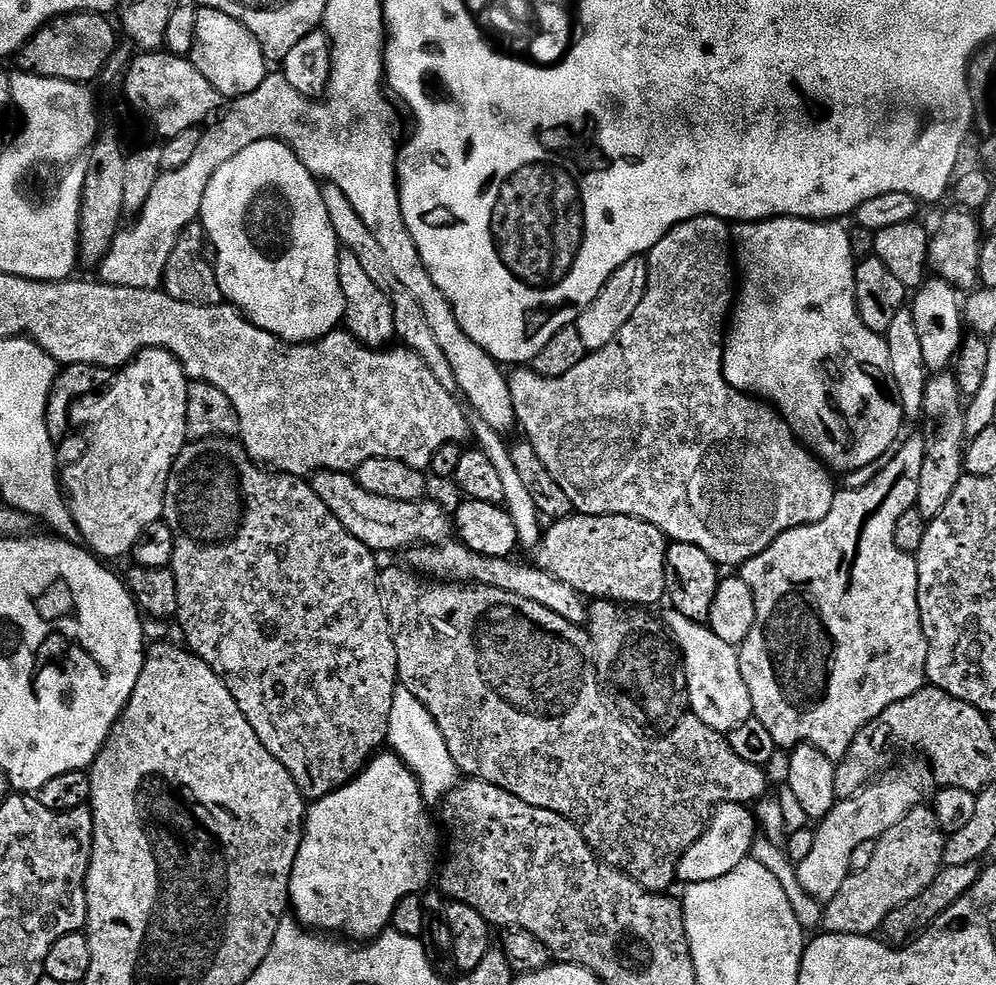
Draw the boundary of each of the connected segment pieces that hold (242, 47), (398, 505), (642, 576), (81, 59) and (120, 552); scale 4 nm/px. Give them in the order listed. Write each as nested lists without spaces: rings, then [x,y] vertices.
[[[197,7],[196,13],[198,22],[194,26],[194,46],[190,59],[202,78],[206,78],[206,82],[210,82],[210,86],[214,86],[214,90],[218,90],[224,98],[254,94],[254,90],[258,90],[258,86],[262,86],[262,82],[270,75],[270,61],[265,58],[264,47],[260,45],[258,38],[254,38],[250,30],[242,26],[242,22],[230,18],[230,14],[222,14],[222,10]]]
[[[317,472],[310,480],[314,494],[326,502],[326,510],[372,552],[396,552],[415,545],[442,545],[453,535],[454,524],[431,498],[415,502],[394,502],[394,498],[378,498],[362,490],[352,472]]]
[[[573,514],[547,525],[538,547],[539,567],[584,598],[607,598],[629,606],[652,606],[666,596],[666,554],[670,541],[658,526],[633,516],[582,516]]]
[[[70,12],[67,16],[56,17],[38,29],[20,49],[19,71],[51,80],[69,80],[75,84],[91,85],[92,80],[99,81],[104,65],[117,47],[118,28],[108,19],[107,15],[99,12]]]
[[[147,348],[113,376],[116,377],[105,392],[97,391],[95,395],[74,402],[71,423],[80,427],[76,432],[76,453],[59,473],[68,508],[80,531],[80,540],[97,557],[108,562],[119,556],[127,557],[142,530],[163,517],[166,482],[172,463],[190,440],[186,416],[190,381],[174,354],[161,348]]]

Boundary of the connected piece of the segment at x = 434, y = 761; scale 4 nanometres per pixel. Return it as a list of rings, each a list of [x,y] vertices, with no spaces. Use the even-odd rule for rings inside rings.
[[[403,686],[397,687],[394,702],[390,706],[390,726],[388,727],[387,747],[396,753],[410,771],[416,775],[420,784],[420,793],[424,795],[424,803],[429,806],[439,805],[454,790],[462,779],[462,773],[456,767],[454,758],[450,758],[450,750],[446,750],[446,738],[442,738],[442,730],[438,730],[438,722],[406,690]]]

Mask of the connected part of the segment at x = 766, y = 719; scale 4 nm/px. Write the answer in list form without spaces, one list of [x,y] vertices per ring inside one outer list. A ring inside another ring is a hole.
[[[912,436],[908,441],[905,439],[900,444],[898,454],[894,457],[894,462],[890,462],[890,466],[886,466],[886,470],[882,470],[882,474],[878,474],[878,478],[874,478],[874,482],[870,482],[866,486],[862,486],[858,490],[840,490],[837,491],[834,502],[830,506],[830,514],[826,514],[826,518],[822,518],[817,524],[807,524],[806,526],[798,526],[794,530],[786,530],[775,542],[766,550],[762,550],[762,554],[758,554],[754,558],[750,558],[745,564],[739,565],[738,575],[741,580],[746,582],[746,586],[750,586],[750,590],[754,594],[754,610],[756,617],[754,618],[754,630],[750,630],[750,634],[745,638],[744,643],[739,645],[740,653],[740,669],[742,670],[742,678],[746,682],[746,690],[750,690],[750,698],[752,699],[752,710],[755,719],[762,722],[762,726],[766,726],[766,730],[770,730],[770,735],[774,737],[777,749],[791,750],[798,744],[809,744],[818,750],[822,750],[822,754],[826,754],[826,758],[833,762],[840,762],[845,759],[850,750],[850,746],[854,742],[854,738],[867,724],[874,722],[878,718],[878,714],[882,714],[882,710],[886,710],[886,706],[894,706],[894,702],[902,702],[902,698],[910,698],[910,694],[914,694],[918,689],[925,687],[928,679],[928,671],[926,670],[926,662],[928,661],[928,643],[926,642],[926,634],[922,630],[922,622],[920,621],[920,611],[918,610],[918,566],[916,565],[915,555],[911,552],[903,552],[896,545],[896,528],[900,525],[907,512],[916,508],[916,499],[918,498],[918,482],[922,478],[922,462],[926,451],[926,440],[920,436]]]

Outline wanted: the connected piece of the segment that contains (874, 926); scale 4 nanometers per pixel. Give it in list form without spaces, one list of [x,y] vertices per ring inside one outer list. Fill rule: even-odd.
[[[931,807],[910,810],[898,826],[886,830],[886,834],[876,841],[870,866],[848,876],[846,882],[842,882],[842,890],[838,890],[838,894],[824,904],[823,931],[855,936],[879,933],[890,913],[910,902],[910,898],[918,898],[918,894],[922,894],[922,890],[926,890],[940,869],[945,867],[945,839],[946,834],[938,826],[938,818]]]

